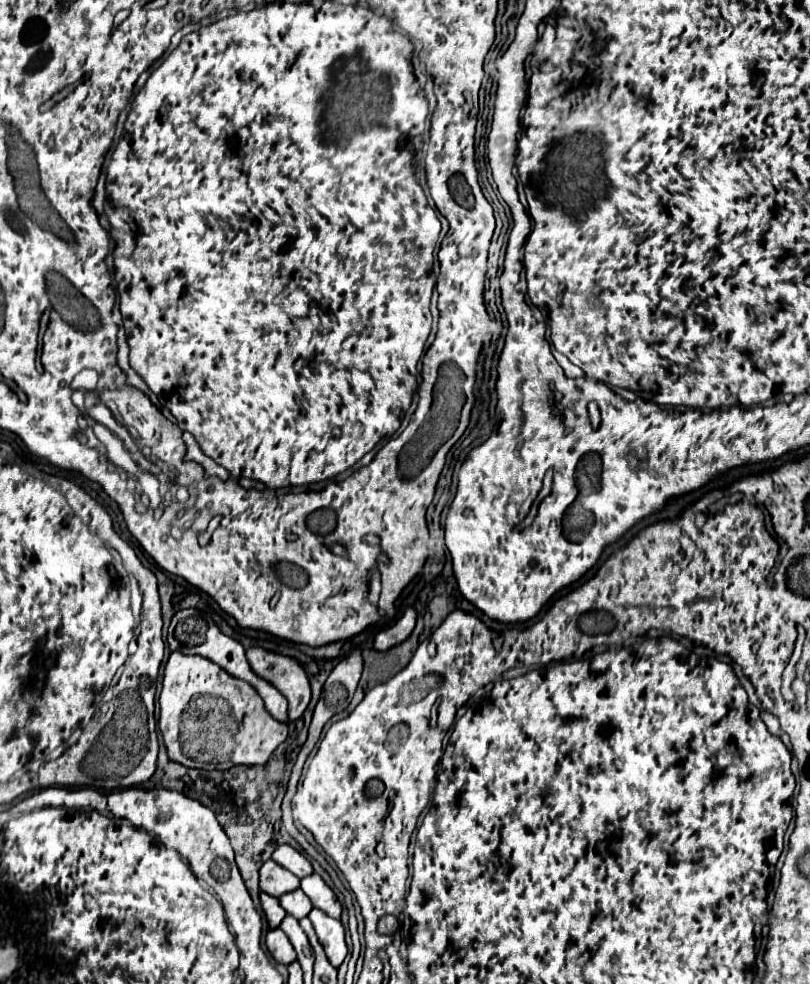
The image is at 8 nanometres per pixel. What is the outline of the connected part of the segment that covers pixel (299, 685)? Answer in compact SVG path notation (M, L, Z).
M263 647L247 649L247 661L259 677L273 683L287 697L289 721L299 719L311 699L309 679L299 661L281 653L267 651Z

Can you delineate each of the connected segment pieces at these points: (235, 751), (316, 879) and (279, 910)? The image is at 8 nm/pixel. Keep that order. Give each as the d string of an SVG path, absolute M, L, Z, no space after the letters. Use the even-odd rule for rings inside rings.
M173 651L163 671L163 689L159 695L161 717L159 731L163 735L167 753L171 761L177 761L185 767L197 769L229 769L233 765L263 765L271 757L277 745L287 739L287 723L273 719L253 685L229 675L225 669L217 667L201 655L183 655Z
M311 873L311 875L303 877L301 889L311 899L313 907L325 911L333 919L341 919L341 903L337 901L337 895L317 873Z
M261 893L259 897L261 897L261 907L263 907L263 911L265 911L265 917L267 917L269 927L271 927L271 929L279 927L279 923L281 923L283 917L287 915L285 909L279 905L279 901L277 901L275 897L271 897L271 895L267 895L267 893Z

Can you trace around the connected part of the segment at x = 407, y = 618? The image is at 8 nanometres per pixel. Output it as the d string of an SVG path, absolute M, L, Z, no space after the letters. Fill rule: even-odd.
M407 607L405 613L391 627L385 627L375 635L375 649L385 651L385 649L405 641L415 627L415 619L417 619L417 611L413 607Z

